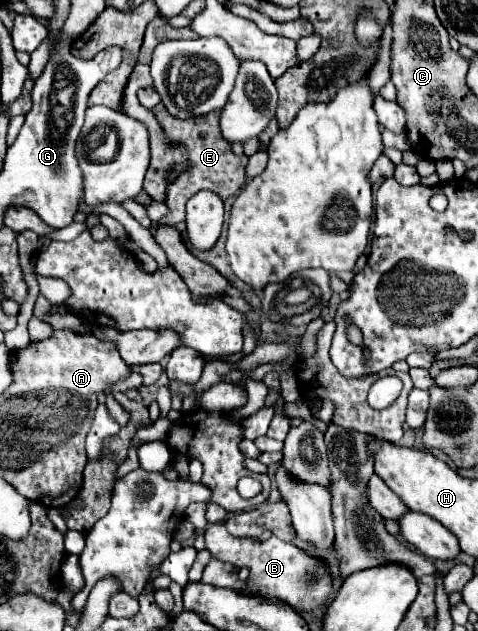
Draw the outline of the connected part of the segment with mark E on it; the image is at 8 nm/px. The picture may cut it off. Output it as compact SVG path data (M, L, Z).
M157 105L155 109L155 117L165 133L165 137L173 143L179 143L187 149L187 169L183 173L179 173L179 177L175 177L169 185L167 185L167 193L165 193L165 201L169 205L169 225L175 225L179 221L185 219L185 203L189 197L193 197L197 191L201 189L209 189L213 193L217 193L221 199L227 199L231 195L237 195L243 185L245 185L245 165L247 165L247 157L237 157L231 151L231 145L223 139L221 131L219 131L219 115L221 111L211 111L207 115L201 117L187 117L187 119L177 119L173 117L165 105Z

